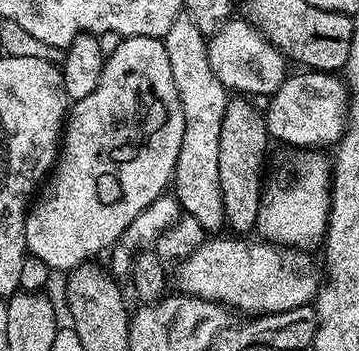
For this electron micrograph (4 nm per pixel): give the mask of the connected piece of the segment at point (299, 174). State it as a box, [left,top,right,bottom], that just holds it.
[255,150,332,250]

